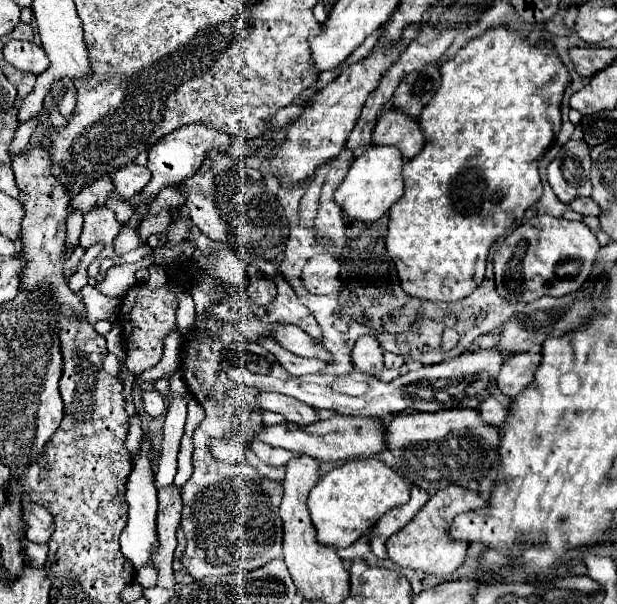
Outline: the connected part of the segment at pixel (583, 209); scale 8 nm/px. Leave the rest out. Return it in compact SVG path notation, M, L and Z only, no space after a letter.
M591 197L589 199L575 199L569 207L575 213L579 213L579 215L593 215L593 217L597 217L601 213L601 207Z

